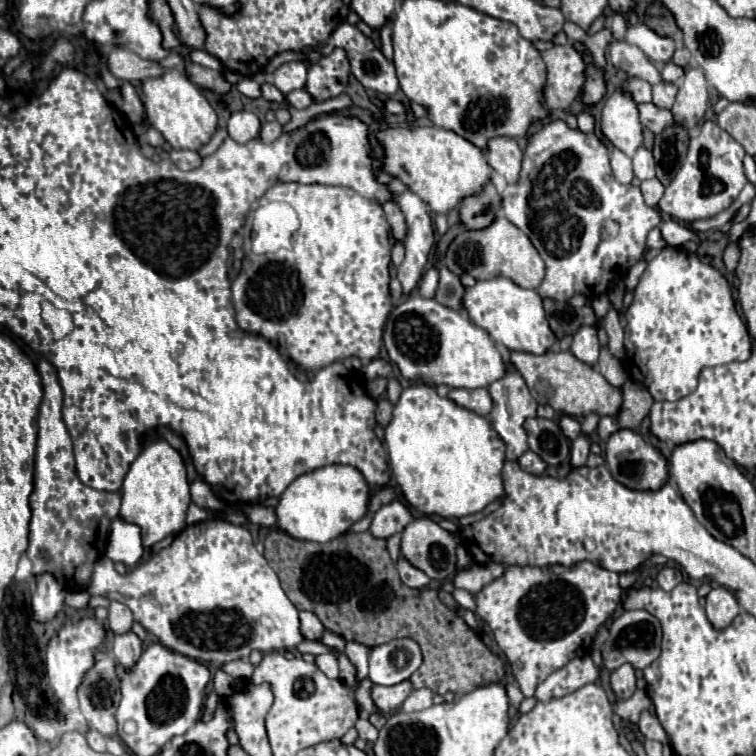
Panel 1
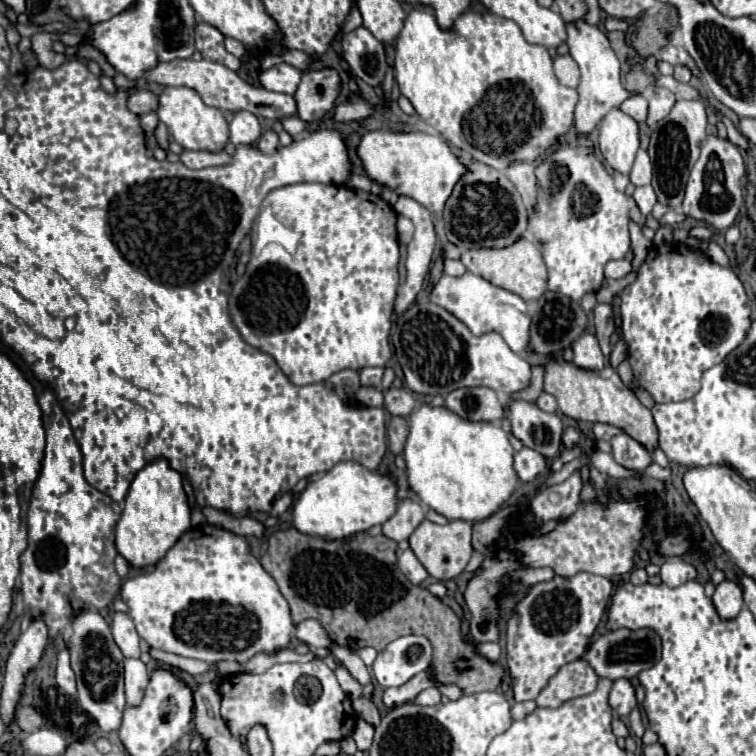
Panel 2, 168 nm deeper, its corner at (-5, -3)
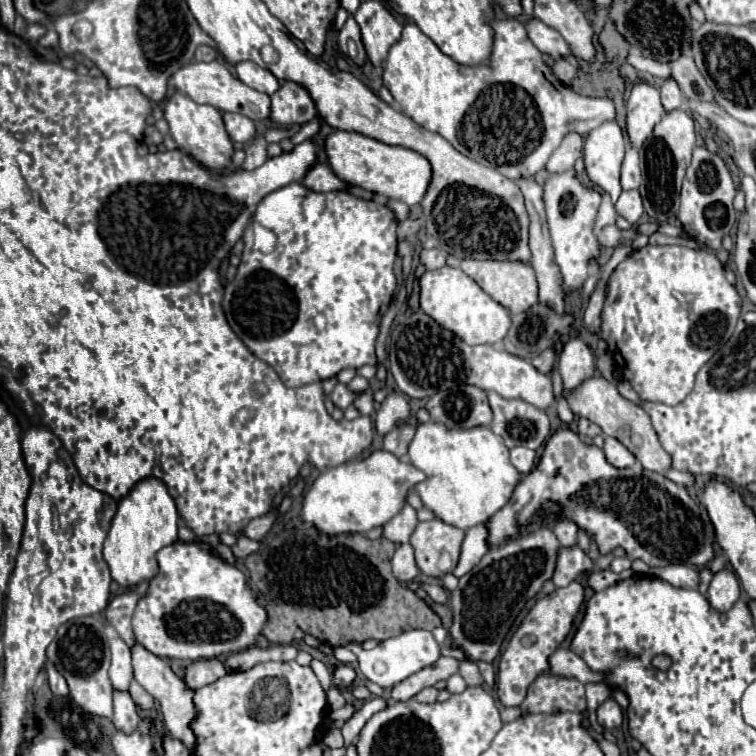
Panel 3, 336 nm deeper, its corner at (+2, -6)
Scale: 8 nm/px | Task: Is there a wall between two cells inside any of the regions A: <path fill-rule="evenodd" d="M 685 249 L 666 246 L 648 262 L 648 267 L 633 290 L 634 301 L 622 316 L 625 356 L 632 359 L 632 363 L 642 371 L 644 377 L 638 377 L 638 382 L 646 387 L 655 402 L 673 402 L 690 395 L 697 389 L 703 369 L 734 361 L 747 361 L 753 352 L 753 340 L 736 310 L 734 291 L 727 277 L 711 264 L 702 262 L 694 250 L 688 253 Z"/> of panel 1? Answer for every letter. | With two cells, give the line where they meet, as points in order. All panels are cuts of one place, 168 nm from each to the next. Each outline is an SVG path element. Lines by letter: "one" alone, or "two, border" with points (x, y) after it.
A: one

